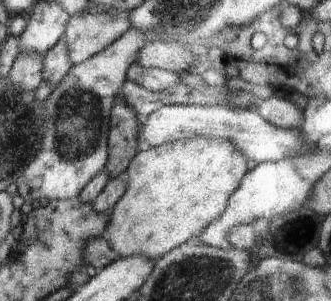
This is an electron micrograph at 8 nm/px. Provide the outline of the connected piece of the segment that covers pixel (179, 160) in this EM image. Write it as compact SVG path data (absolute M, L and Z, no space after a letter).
M200 136L164 143L136 153L124 172L126 192L109 213L110 221L104 231L106 243L119 258L146 255L154 265L158 257L174 249L178 243L188 241L188 237L196 237L210 221L218 219L226 211L228 199L238 190L240 179L247 175L246 171L248 159L228 139Z

